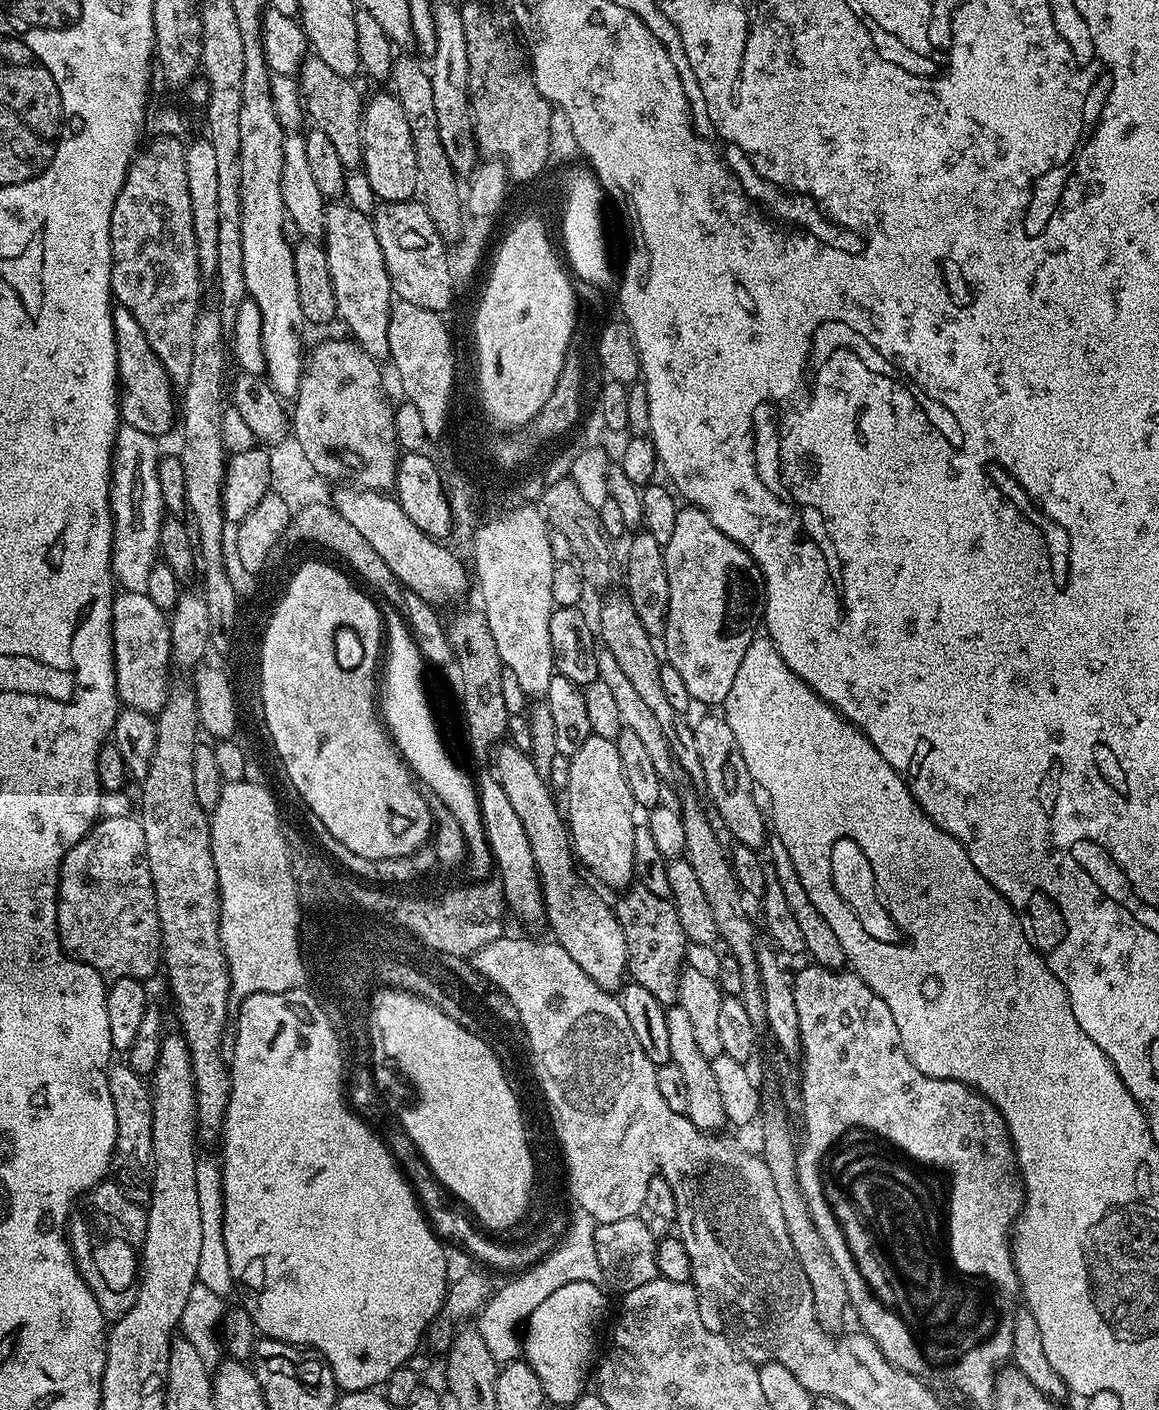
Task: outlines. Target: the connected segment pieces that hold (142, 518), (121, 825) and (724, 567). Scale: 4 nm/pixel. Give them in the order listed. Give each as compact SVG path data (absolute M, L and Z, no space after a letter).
M127 426L116 429L116 446L112 449L112 485L108 495L112 507L112 575L115 583L126 592L147 592L150 570L158 562L159 532L166 517L166 509L159 486L162 450L156 444L159 444L157 437L144 434L142 430Z
M135 815L122 818L103 817L92 825L60 863L60 886L56 889L56 934L67 955L83 960L105 981L134 978L145 982L162 964L160 919L150 878L150 862L146 858L146 834Z
M681 507L670 542L663 545L663 549L666 582L670 582L670 606L662 637L663 659L678 670L682 682L686 682L686 690L690 690L697 705L723 705L730 694L730 686L734 686L738 666L742 666L742 654L746 654L746 646L756 639L762 624L764 576L752 555L741 544L722 534L722 530L718 530L718 526L714 526L700 508Z

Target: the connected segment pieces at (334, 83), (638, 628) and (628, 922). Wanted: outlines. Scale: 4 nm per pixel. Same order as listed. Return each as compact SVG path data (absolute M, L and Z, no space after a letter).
M315 58L305 59L298 73L298 83L307 119L320 128L322 134L328 135L330 143L338 149L338 158L342 158L345 169L359 169L364 163L365 101L355 83Z
M609 591L604 601L600 604L600 632L598 628L598 640L603 647L614 654L615 661L618 662L622 674L634 685L634 690L642 697L642 702L652 713L654 718L658 718L658 723L662 725L662 734L666 734L666 742L672 751L672 759L688 775L688 780L697 793L706 793L706 774L702 774L702 758L698 758L698 750L694 746L693 725L687 724L681 713L670 706L670 701L666 698L666 693L662 691L662 678L660 677L661 657L652 649L653 637L638 622L638 614L634 614L634 606L630 598L623 591Z
M638 882L623 889L619 896L620 901L615 901L614 911L626 940L627 975L635 983L646 986L646 990L650 990L650 994L654 994L660 1004L671 1006L677 1003L680 974L685 967L686 941L682 922L678 922L676 905L669 898L650 894L650 890Z

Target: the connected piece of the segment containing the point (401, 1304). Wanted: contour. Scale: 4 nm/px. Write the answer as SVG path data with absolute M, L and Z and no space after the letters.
M247 997L240 1004L239 1012L235 1013L234 1028L235 1024L236 1041L232 1044L232 1052L230 1044L230 1087L228 1090L228 1105L224 1108L224 1119L222 1121L222 1129L224 1128L224 1158L222 1157L222 1171L226 1254L229 1255L230 1270L238 1274L240 1280L241 1278L244 1279L243 1307L247 1308L249 1314L254 1318L256 1331L261 1337L270 1340L280 1340L284 1344L303 1346L308 1350L313 1348L313 1350L316 1351L313 1353L319 1354L326 1361L328 1369L332 1372L332 1377L336 1380L337 1389L343 1390L344 1392L366 1392L379 1389L381 1386L387 1384L390 1374L394 1374L394 1370L405 1367L405 1365L411 1361L408 1359L415 1354L416 1347L422 1344L432 1319L440 1315L440 1307L444 1304L444 1294L450 1283L450 1275L448 1276L448 1256L444 1253L443 1248L445 1245L442 1243L441 1237L436 1235L432 1225L428 1223L428 1217L425 1216L423 1208L420 1207L420 1202L416 1199L416 1193L412 1191L412 1185L408 1183L407 1176L404 1175L400 1165L397 1164L392 1153L389 1152L387 1143L385 1143L381 1137L379 1140L366 1125L356 1124L357 1117L353 1115L353 1109L349 1107L344 1100L343 1102L340 1101L340 1094L342 1098L342 1083L339 1080L336 1040L330 1039L329 1031L326 1030L326 1022L322 1022L322 1018L319 1017L319 1011L314 1007L312 1000L252 1000L250 997Z

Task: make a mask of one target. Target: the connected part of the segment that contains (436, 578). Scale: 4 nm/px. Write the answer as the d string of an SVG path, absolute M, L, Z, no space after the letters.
M348 486L337 487L340 489L337 490L336 501L334 501L336 511L342 514L342 518L346 518L346 522L350 522L350 526L358 529L358 534L362 534L362 538L366 538L366 542L370 542L370 546L374 546L374 550L378 550L382 562L386 562L386 566L390 566L392 573L408 590L413 591L414 594L433 606L448 604L451 600L458 599L467 590L468 580L470 584L469 569L468 572L464 569L463 562L444 545L447 543L427 536L422 530L418 530L418 526L414 526L414 522L410 522L406 510L402 510L402 506L395 498L380 490L365 490L359 486L344 487Z

